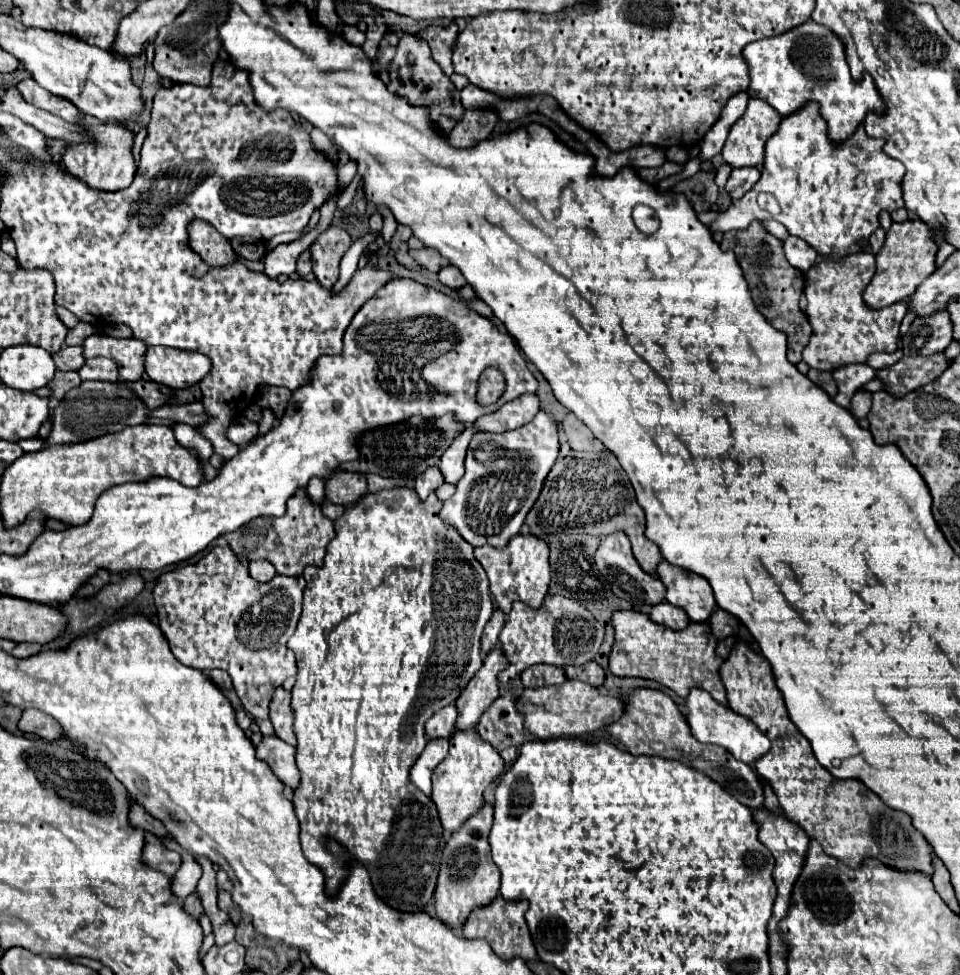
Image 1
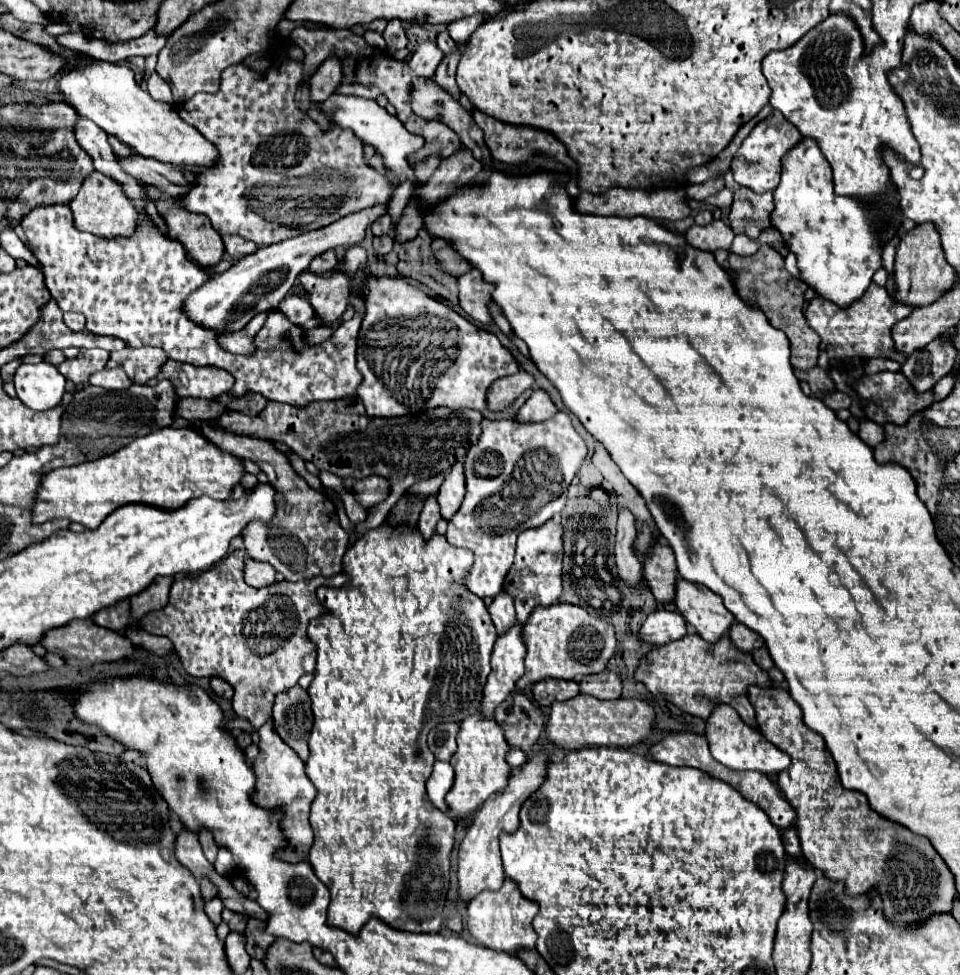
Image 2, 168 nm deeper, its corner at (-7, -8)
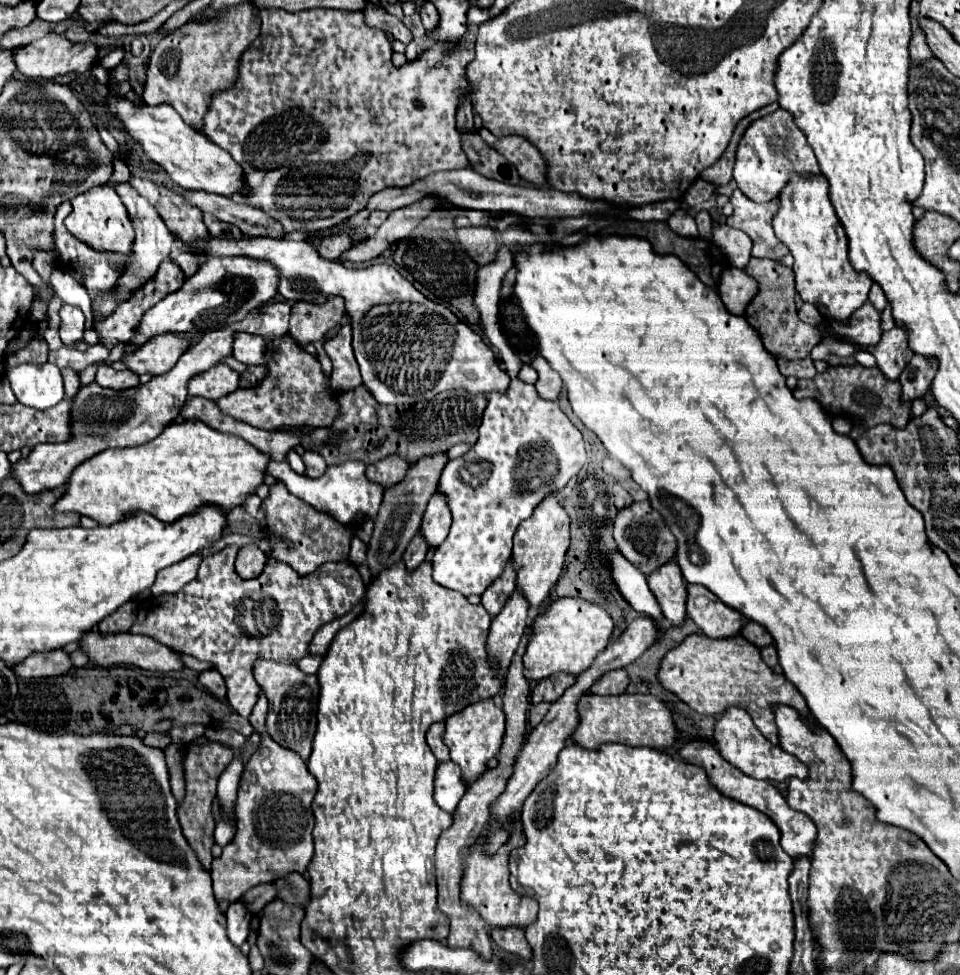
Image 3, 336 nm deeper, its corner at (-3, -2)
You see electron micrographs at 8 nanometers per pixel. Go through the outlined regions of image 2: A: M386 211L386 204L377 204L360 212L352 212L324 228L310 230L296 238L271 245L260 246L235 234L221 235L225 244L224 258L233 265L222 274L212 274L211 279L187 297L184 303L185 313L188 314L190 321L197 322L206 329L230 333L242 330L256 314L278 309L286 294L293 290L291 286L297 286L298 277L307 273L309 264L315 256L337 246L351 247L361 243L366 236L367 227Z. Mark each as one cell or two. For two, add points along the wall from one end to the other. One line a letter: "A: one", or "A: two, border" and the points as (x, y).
A: two, border (260, 246), (252, 253), (246, 254), (233, 263)

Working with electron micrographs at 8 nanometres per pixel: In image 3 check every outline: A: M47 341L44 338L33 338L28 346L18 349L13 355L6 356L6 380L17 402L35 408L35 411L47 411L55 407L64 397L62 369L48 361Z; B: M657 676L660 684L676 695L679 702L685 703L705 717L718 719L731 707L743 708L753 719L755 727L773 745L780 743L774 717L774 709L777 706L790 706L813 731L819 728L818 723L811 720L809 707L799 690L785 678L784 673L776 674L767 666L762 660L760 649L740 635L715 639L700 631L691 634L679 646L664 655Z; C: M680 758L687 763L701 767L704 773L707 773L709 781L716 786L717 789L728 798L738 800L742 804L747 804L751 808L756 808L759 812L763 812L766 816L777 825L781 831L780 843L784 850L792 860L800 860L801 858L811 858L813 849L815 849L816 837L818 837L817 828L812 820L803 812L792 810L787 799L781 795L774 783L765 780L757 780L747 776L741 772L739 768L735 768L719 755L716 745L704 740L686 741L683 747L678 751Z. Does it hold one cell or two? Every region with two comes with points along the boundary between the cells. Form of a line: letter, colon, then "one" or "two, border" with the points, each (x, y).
A: two, border (48, 361), (22, 362), (6, 369)
B: one
C: one

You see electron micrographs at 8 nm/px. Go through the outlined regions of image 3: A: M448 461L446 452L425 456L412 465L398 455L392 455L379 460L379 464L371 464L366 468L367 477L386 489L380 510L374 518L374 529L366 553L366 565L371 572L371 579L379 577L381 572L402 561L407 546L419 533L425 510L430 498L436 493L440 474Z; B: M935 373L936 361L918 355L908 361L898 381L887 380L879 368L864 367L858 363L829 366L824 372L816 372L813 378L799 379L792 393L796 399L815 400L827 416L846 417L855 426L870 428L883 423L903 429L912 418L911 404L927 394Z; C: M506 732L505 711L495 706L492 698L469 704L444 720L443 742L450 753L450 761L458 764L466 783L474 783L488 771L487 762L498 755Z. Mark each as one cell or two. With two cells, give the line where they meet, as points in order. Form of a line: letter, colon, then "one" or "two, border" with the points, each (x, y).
A: two, border (412, 465), (401, 479), (386, 489)
B: two, border (899, 381), (901, 388), (900, 397), (904, 401), (911, 403)
C: one

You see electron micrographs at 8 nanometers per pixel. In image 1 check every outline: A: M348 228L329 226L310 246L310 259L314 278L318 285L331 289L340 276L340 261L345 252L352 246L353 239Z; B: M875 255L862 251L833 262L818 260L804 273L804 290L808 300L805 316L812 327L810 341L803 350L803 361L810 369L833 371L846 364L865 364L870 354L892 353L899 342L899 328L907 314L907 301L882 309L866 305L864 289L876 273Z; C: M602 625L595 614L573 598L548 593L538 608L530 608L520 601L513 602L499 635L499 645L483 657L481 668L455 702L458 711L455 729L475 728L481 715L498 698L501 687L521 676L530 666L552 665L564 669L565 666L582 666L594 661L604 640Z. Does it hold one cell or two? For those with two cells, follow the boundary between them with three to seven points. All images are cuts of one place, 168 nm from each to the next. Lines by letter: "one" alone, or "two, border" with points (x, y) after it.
A: one
B: one
C: two, border (499, 644), (508, 660), (506, 667), (496, 676), (500, 687)

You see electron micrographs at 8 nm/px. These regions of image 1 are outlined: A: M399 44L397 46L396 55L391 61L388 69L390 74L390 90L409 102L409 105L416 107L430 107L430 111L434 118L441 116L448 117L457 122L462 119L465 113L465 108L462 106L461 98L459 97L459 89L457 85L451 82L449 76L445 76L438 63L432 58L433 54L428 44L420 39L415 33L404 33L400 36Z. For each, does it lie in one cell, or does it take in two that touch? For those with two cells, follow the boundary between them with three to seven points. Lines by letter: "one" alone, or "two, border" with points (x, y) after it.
A: one

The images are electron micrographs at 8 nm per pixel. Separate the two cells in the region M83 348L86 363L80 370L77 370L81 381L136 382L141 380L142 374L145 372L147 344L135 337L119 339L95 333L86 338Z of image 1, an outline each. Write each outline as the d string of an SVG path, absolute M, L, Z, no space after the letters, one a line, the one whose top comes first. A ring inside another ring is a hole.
M97 333L92 334L86 338L83 343L83 356L85 359L95 357L111 358L115 361L119 371L119 381L125 383L136 382L141 380L142 374L145 372L145 355L147 351L147 344L142 340L137 340L135 337L128 339L119 339L108 335L99 335Z
M95 357L86 359L86 363L77 370L81 381L119 381L118 366L111 358Z

